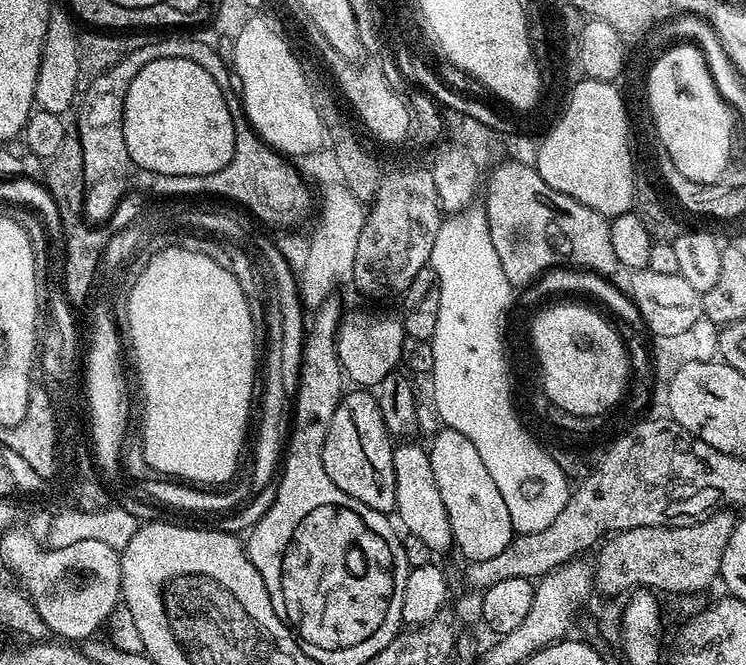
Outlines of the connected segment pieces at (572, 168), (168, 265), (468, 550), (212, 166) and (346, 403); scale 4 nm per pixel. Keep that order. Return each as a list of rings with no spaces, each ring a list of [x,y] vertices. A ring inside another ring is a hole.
[[[583,80],[567,96],[563,112],[540,140],[534,167],[554,190],[570,194],[582,206],[590,206],[605,218],[633,211],[634,180],[632,148],[628,145],[628,112],[615,83]]]
[[[161,247],[157,256],[148,260],[140,277],[126,292],[128,332],[132,335],[132,352],[136,355],[136,372],[140,375],[140,388],[144,391],[144,460],[153,468],[153,473],[196,486],[224,486],[237,475],[236,463],[240,460],[240,447],[248,432],[248,411],[252,408],[252,383],[256,380],[256,336],[258,329],[252,325],[248,299],[236,275],[227,266],[219,264],[206,253],[195,253],[176,247]]]
[[[441,427],[428,448],[430,467],[434,470],[434,482],[438,482],[438,494],[446,505],[446,518],[450,518],[453,545],[471,562],[482,558],[495,558],[513,538],[510,510],[498,490],[494,478],[486,470],[474,442],[458,430]]]
[[[158,58],[134,76],[126,92],[124,106],[125,144],[130,158],[147,173],[208,175],[226,167],[234,157],[234,125],[226,108],[226,98],[213,78],[186,58]]]
[[[368,390],[353,391],[345,391],[338,410],[334,410],[322,450],[322,466],[326,466],[330,482],[334,482],[342,494],[350,494],[350,498],[358,498],[362,506],[388,514],[396,507],[392,461],[394,440],[382,422],[382,410],[378,410],[375,395]]]

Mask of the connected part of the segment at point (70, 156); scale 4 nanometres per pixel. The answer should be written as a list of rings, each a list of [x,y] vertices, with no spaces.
[[[68,135],[66,142],[62,142],[62,150],[58,150],[58,154],[51,156],[43,165],[42,183],[47,188],[50,198],[54,198],[54,206],[58,206],[58,214],[64,227],[62,244],[76,251],[69,254],[68,261],[64,264],[64,295],[72,292],[68,297],[69,304],[73,300],[83,300],[87,305],[92,296],[92,283],[96,280],[96,274],[98,275],[97,261],[88,260],[88,256],[95,257],[102,253],[105,241],[96,237],[97,229],[84,216],[83,154],[82,146],[75,135]]]

